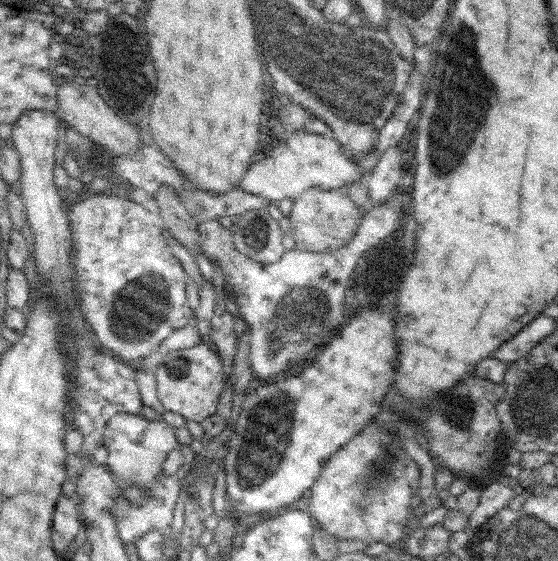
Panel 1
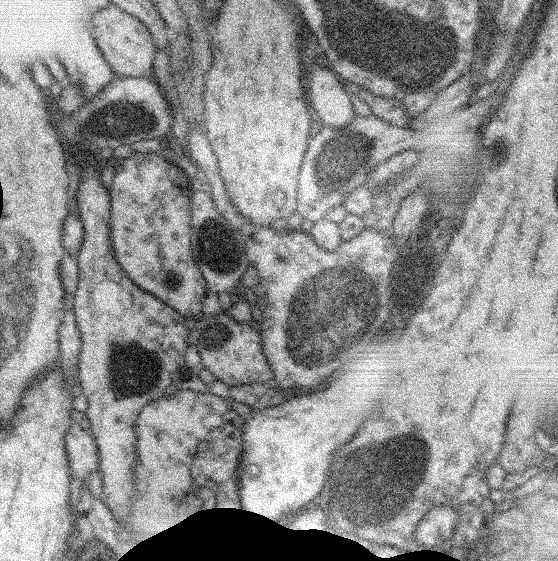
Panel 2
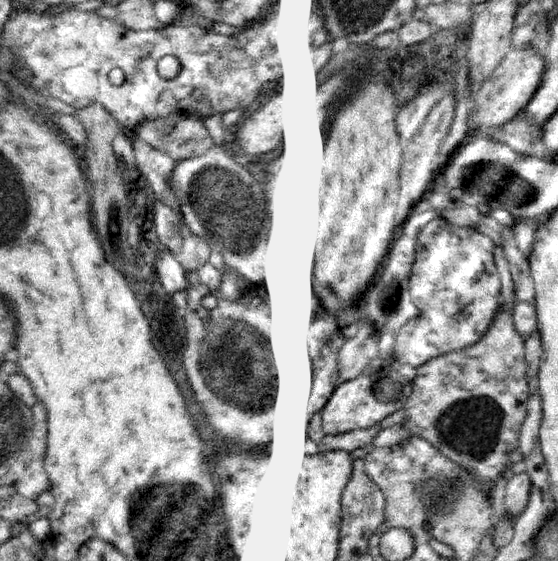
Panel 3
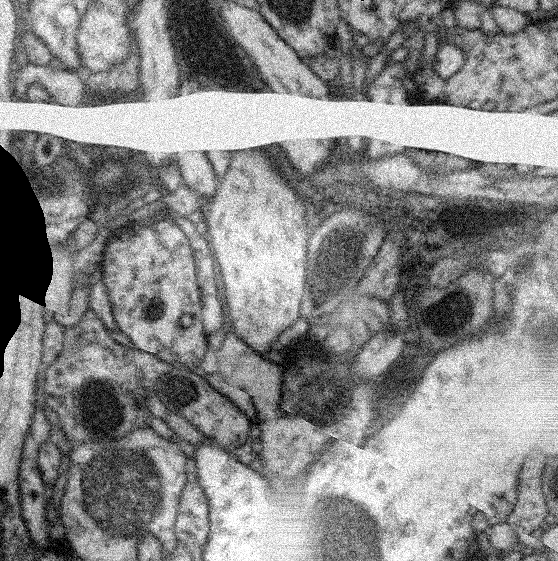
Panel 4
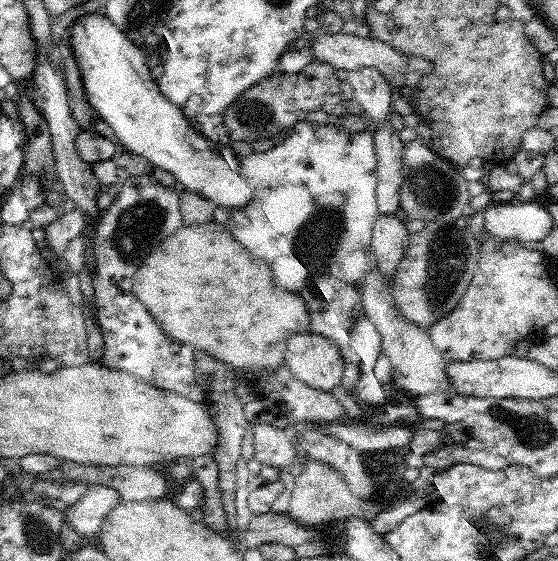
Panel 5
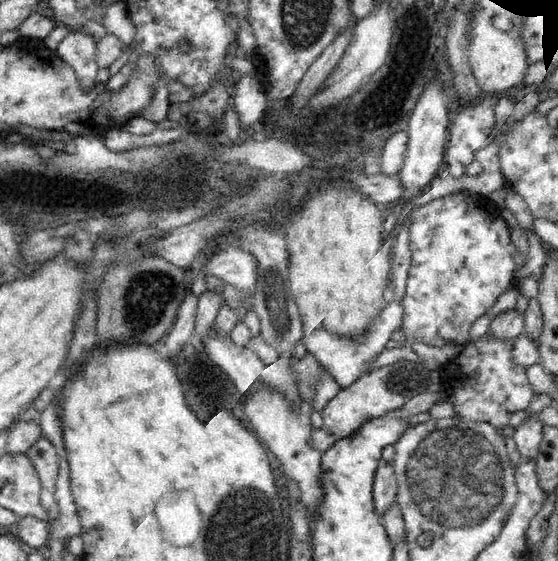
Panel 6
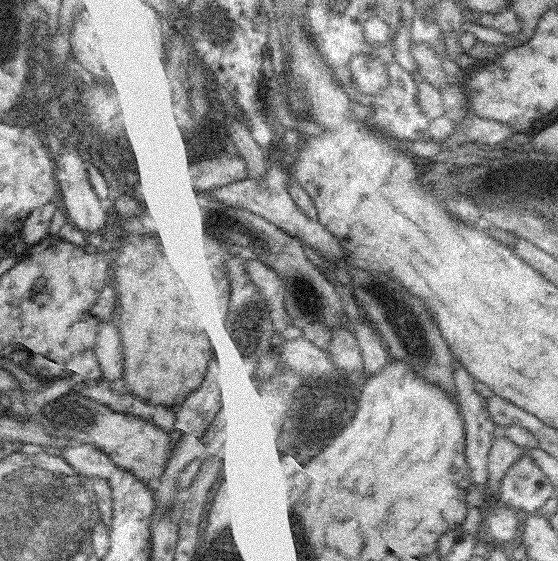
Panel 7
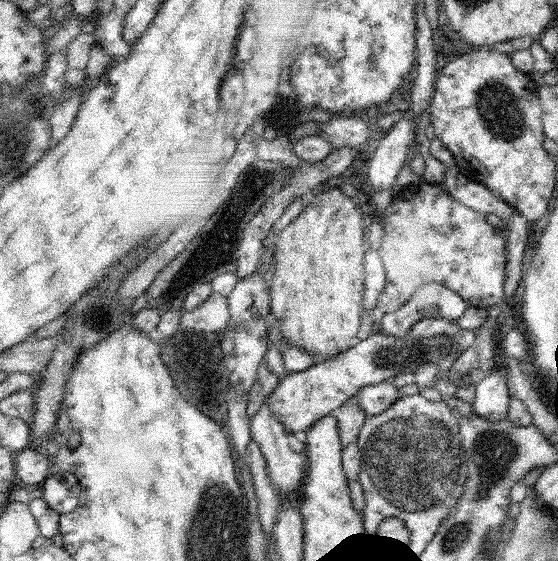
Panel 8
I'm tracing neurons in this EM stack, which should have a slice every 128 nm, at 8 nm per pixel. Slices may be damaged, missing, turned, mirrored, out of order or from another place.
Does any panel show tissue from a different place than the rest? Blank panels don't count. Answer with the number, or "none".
5

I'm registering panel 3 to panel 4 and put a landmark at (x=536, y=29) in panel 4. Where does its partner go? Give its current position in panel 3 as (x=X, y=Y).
(x=50, y=26)

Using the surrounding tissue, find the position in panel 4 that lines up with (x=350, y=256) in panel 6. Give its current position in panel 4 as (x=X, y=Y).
(x=240, y=265)

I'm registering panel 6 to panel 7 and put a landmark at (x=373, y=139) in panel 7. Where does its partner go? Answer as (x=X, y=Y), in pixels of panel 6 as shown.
(x=143, y=136)

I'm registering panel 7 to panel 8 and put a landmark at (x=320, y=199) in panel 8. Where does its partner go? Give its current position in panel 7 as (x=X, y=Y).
(x=163, y=263)

